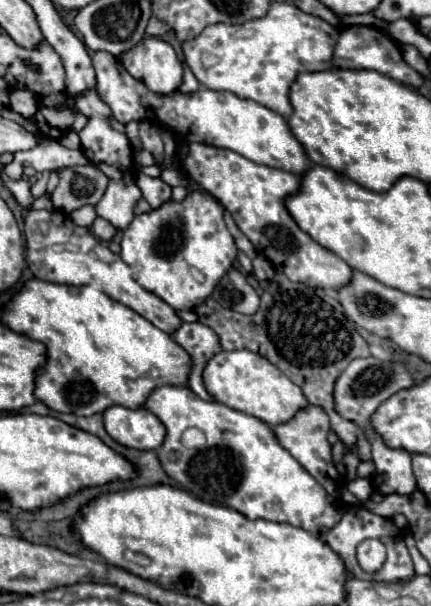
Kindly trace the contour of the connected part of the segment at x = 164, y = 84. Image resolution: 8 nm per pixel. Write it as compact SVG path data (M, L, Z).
M144 37L136 47L120 57L132 77L144 81L152 93L172 95L182 85L182 61L174 47L158 37Z

